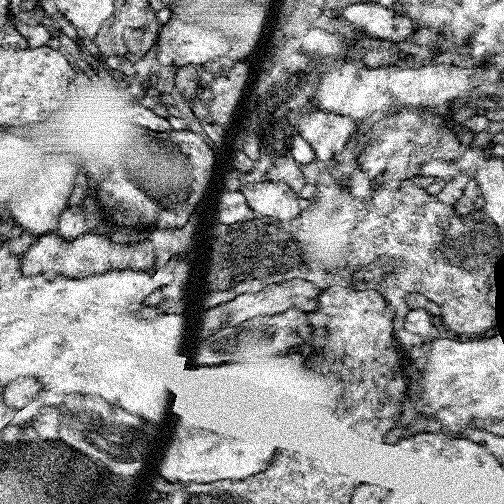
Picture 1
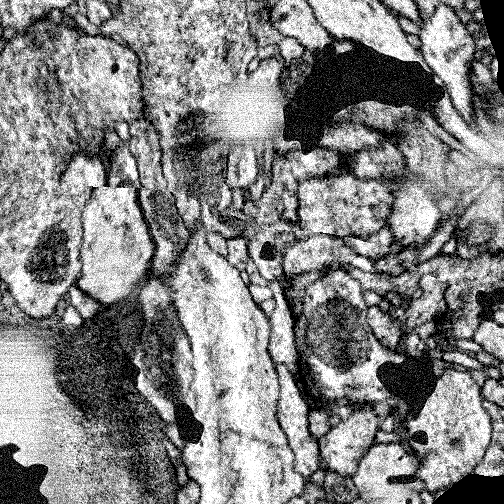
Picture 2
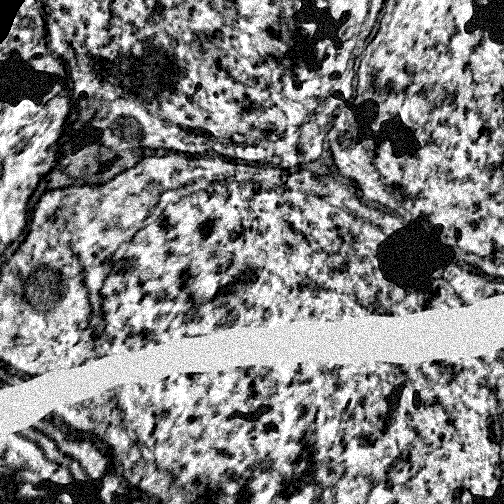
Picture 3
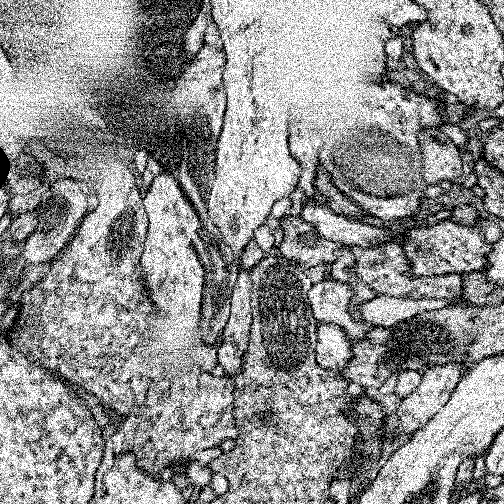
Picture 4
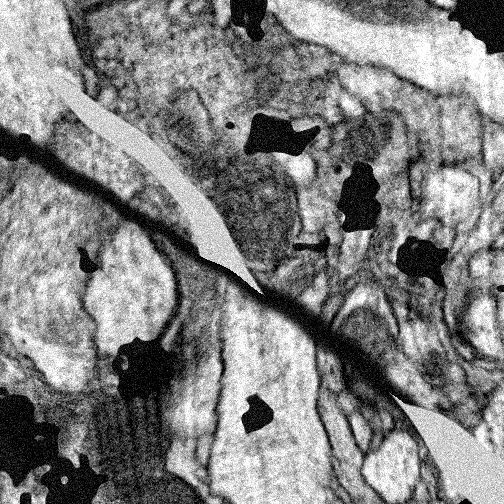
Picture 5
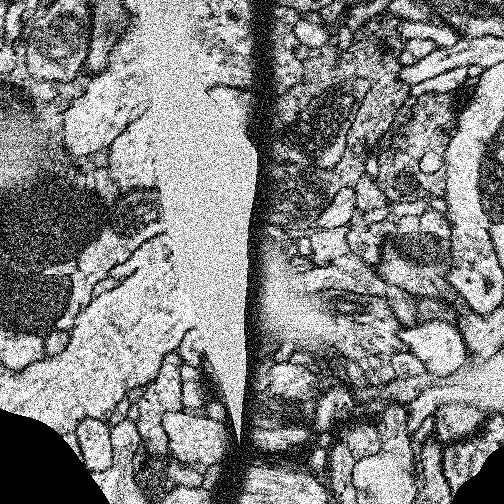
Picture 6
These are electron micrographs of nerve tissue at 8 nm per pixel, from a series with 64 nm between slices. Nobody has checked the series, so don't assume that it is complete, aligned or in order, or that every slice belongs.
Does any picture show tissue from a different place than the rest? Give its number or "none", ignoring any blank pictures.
3

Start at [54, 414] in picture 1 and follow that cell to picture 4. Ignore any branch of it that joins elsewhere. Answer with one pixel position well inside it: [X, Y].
[210, 37]

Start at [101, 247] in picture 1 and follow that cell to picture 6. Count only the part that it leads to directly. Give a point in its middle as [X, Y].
[163, 394]

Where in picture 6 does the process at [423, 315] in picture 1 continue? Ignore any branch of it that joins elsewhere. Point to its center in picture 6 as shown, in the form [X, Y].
[311, 34]

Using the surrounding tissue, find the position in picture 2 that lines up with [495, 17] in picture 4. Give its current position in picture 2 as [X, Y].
[489, 451]

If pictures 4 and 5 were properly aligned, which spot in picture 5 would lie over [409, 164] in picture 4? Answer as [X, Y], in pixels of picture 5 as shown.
[394, 343]

